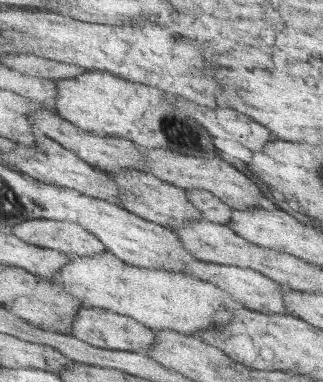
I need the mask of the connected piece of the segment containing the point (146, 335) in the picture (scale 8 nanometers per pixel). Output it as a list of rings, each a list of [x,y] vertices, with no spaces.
[[[87,307],[82,308],[76,316],[71,334],[96,347],[146,354],[156,343],[158,335],[154,329],[139,322],[136,318],[114,313],[106,308],[91,309]]]

